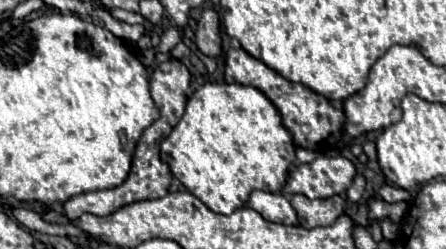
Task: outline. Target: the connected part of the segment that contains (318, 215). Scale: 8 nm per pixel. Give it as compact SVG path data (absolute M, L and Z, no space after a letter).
M304 194L292 196L292 206L298 212L300 226L304 228L318 228L330 226L344 214L344 200L340 196L324 198L324 200L310 200Z

